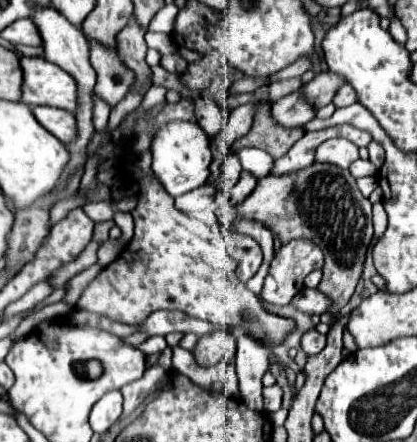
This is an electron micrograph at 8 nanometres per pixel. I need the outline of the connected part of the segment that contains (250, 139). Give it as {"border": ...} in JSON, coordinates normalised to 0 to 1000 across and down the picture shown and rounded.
{"border":[[[621,242],[602,296],[559,328],[559,346],[568,346],[578,333],[616,333],[640,342],[655,360],[669,360],[698,337],[698,328],[717,310],[727,310],[722,292],[688,292],[679,283],[659,283],[659,274],[650,274],[650,247]]]}

